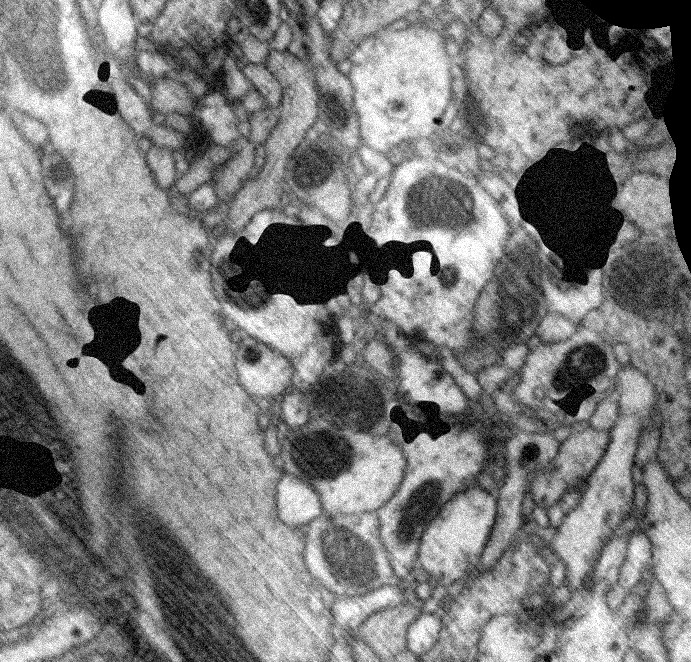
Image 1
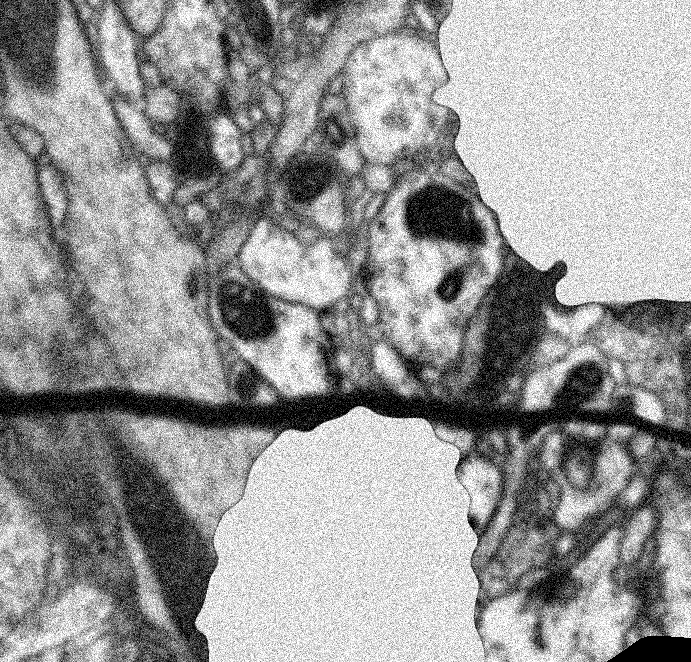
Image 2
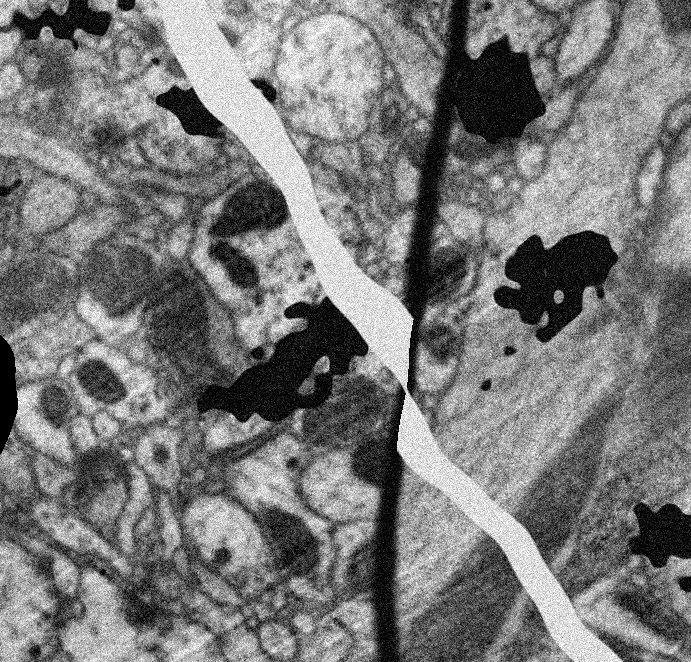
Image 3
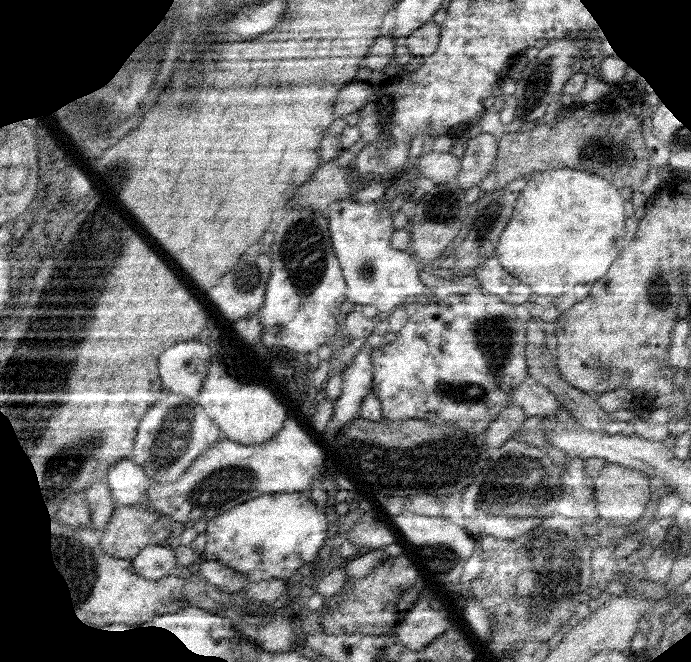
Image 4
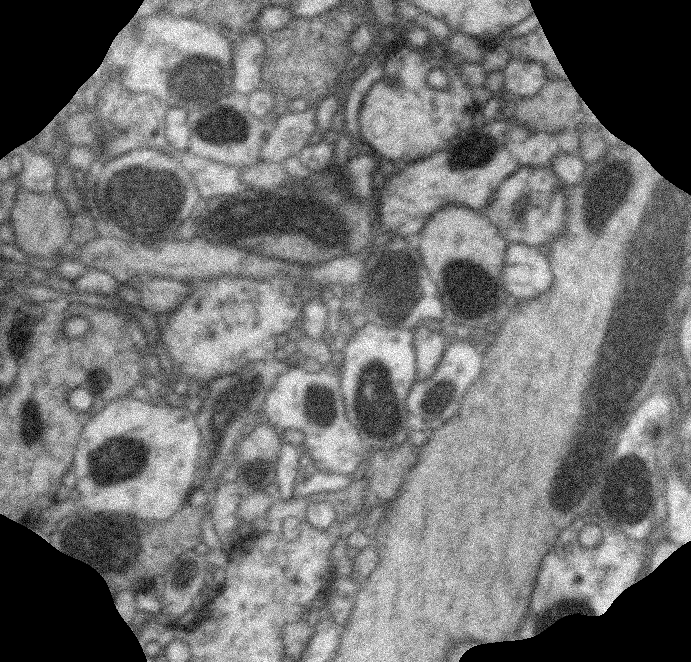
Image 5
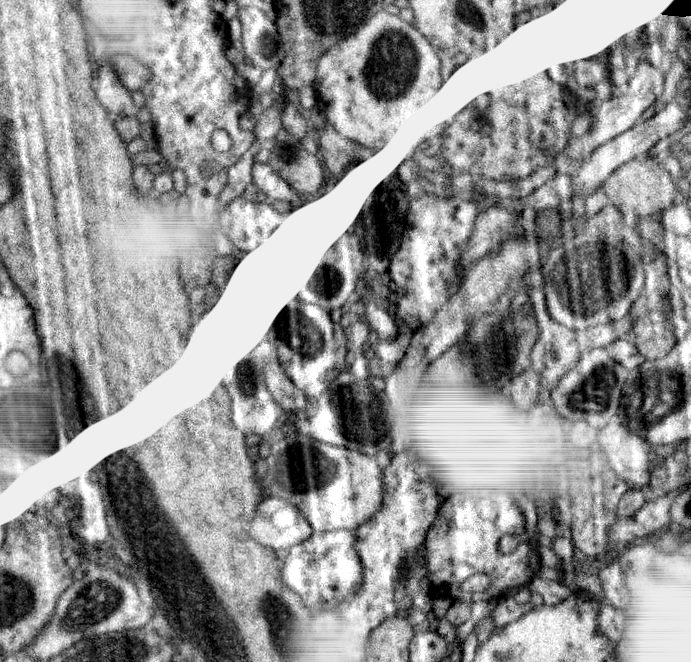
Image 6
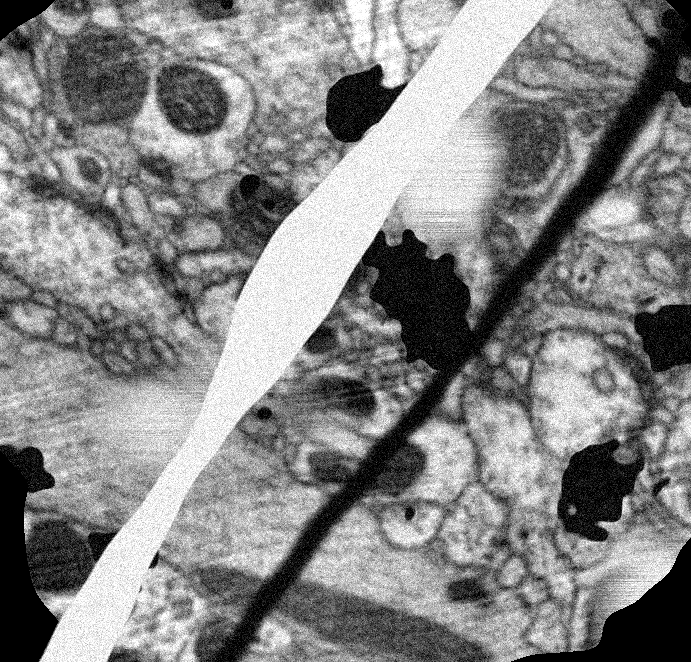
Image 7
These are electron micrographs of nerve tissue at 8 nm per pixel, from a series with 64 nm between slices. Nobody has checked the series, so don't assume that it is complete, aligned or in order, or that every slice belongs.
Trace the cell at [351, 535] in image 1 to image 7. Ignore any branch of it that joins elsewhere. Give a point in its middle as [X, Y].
[475, 525]

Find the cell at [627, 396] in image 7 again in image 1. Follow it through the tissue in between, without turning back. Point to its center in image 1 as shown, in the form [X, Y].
[450, 547]

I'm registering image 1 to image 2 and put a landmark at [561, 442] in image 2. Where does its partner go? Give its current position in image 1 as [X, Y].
[558, 465]

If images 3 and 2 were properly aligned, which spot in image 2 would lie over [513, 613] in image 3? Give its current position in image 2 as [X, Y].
[152, 589]

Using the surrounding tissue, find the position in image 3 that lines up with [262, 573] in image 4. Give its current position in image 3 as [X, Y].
[201, 564]

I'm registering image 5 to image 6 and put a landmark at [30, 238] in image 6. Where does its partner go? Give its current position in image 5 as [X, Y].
[489, 608]

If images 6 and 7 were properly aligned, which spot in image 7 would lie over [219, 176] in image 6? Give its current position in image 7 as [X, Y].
[159, 298]

